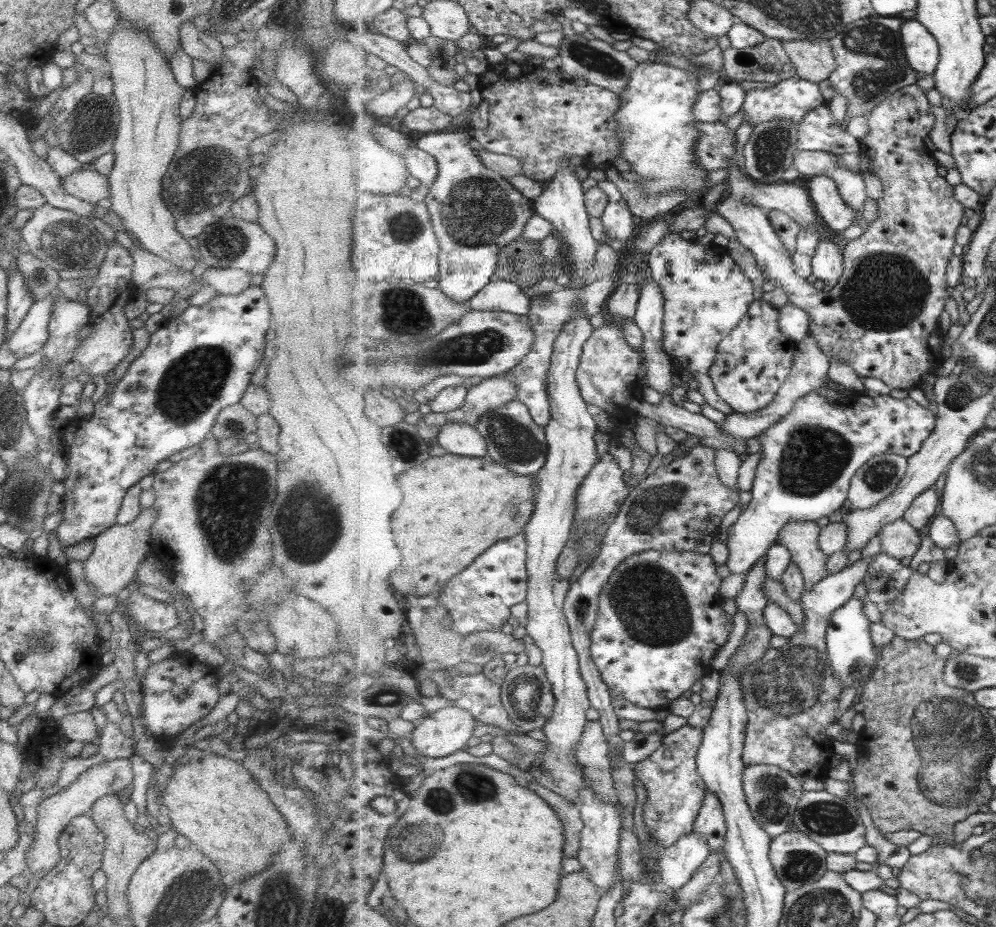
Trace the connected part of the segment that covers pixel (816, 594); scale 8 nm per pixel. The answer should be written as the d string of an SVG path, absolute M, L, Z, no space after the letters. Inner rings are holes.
M876 555L864 557L855 564L849 565L841 572L831 573L813 590L804 590L802 605L806 610L806 623L802 630L795 633L791 640L783 648L769 649L761 659L750 664L741 675L743 682L743 700L745 700L747 712L749 712L748 733L743 750L743 760L747 766L758 764L770 764L780 766L796 776L802 783L809 778L826 779L827 772L831 769L831 758L835 756L833 741L825 734L825 726L837 723L835 714L839 708L839 696L843 692L843 683L835 676L833 666L830 665L827 652L826 634L830 628L830 620L835 610L841 609L855 594L855 588L864 582L871 563Z

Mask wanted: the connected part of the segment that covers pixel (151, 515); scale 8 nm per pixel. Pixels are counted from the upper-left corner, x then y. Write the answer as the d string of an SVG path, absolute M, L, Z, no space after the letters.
M151 505L141 508L135 519L126 524L115 524L94 538L91 554L84 560L84 578L87 587L96 596L121 593L135 578L136 570L144 556L153 547L150 545L150 528L156 519L156 508Z

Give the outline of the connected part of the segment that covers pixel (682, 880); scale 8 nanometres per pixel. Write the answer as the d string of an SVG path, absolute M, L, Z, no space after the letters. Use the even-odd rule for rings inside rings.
M699 833L686 834L661 853L659 872L663 882L674 889L676 894L713 852L710 844Z

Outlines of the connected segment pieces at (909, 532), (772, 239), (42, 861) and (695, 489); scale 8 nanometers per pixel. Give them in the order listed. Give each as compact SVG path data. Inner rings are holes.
M904 518L884 526L879 538L881 538L881 552L899 560L903 560L906 556L913 558L919 552L924 539L922 534L919 534L919 529Z
M912 84L901 88L897 92L891 94L889 98L886 98L881 105L875 107L870 112L870 129L871 132L862 139L863 143L863 153L867 154L871 160L873 160L873 168L871 172L874 173L881 180L883 184L884 196L878 199L878 214L877 219L870 224L870 226L865 230L865 232L857 239L849 241L847 246L843 249L843 278L840 282L833 287L829 292L823 292L822 289L818 290L813 286L813 279L807 280L805 278L798 277L797 272L795 272L795 264L793 264L793 257L790 250L785 247L783 240L779 238L778 232L771 224L771 219L766 210L761 207L754 206L753 204L743 203L743 200L727 198L726 195L715 207L715 213L723 216L728 222L735 228L737 232L737 238L739 243L743 247L749 249L756 261L758 262L758 267L761 269L763 276L767 280L773 280L776 283L782 285L784 292L787 294L789 302L796 304L803 310L808 312L811 318L810 331L811 337L815 338L819 349L823 351L827 356L833 356L833 358L838 358L841 363L846 363L850 366L854 372L862 379L866 377L875 377L883 380L885 384L888 384L891 388L898 388L901 390L909 390L909 388L919 387L924 381L926 374L930 372L935 372L943 362L945 362L945 357L941 355L943 352L943 338L941 336L941 328L939 328L939 320L941 320L941 314L945 312L945 306L947 306L947 268L949 268L949 260L953 256L953 248L955 248L956 237L958 234L958 229L965 224L965 206L955 199L955 189L951 186L945 177L939 176L939 170L937 170L937 160L935 160L933 153L927 151L923 145L923 138L929 136L929 132L933 130L933 124L935 124L935 116L929 111L929 100L923 92L923 88L919 84Z
M116 759L113 761L93 764L89 768L82 770L73 782L66 784L62 789L47 798L44 798L36 807L37 818L35 824L34 843L26 852L26 861L30 870L27 878L33 874L43 873L53 868L59 860L59 847L56 840L64 827L75 818L90 812L91 805L103 795L115 793L132 782L132 770L128 759Z
M693 446L668 465L661 465L643 479L626 498L615 520L609 525L603 538L598 557L570 586L564 610L570 622L572 639L580 656L583 680L593 709L600 714L599 721L609 744L610 755L622 755L625 740L621 734L619 716L612 704L611 689L603 682L603 675L592 661L591 631L598 621L599 595L607 579L616 568L631 555L646 550L680 550L709 554L713 541L719 536L723 519L739 502L737 491L727 487L718 473L718 450L712 447Z

